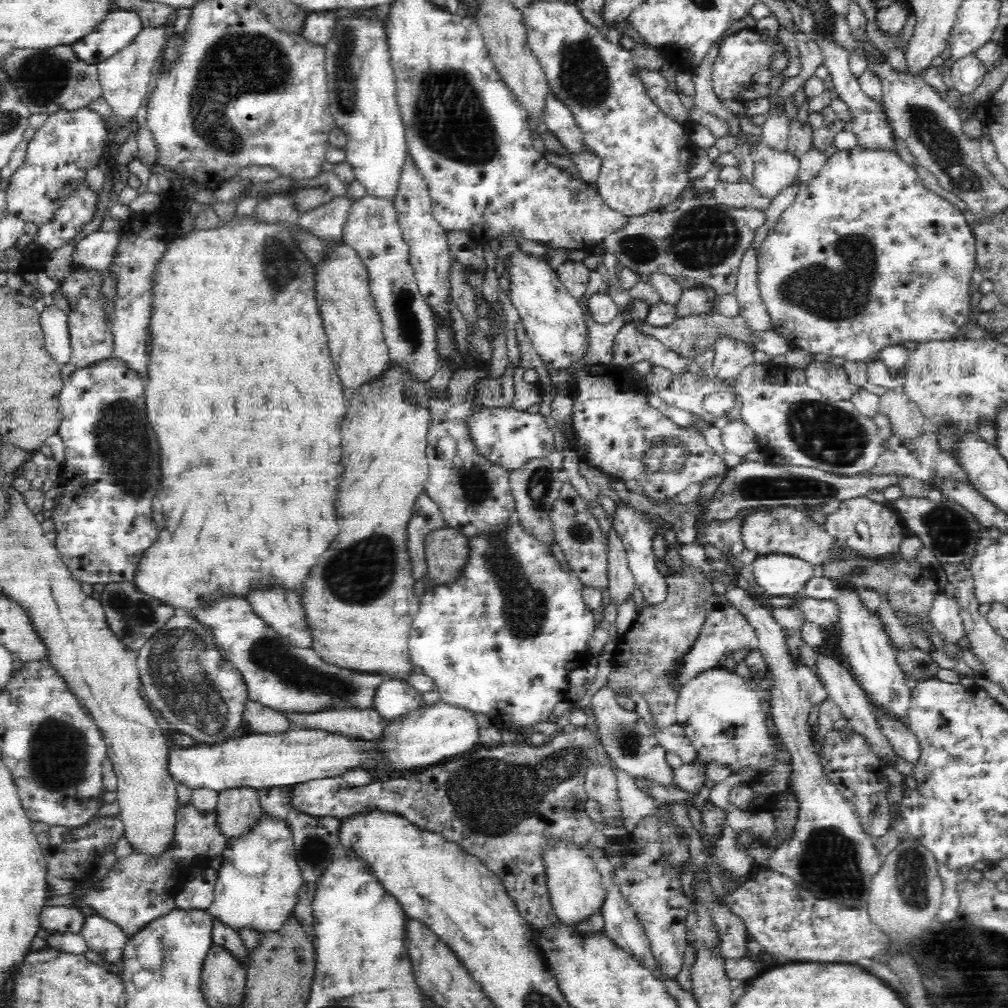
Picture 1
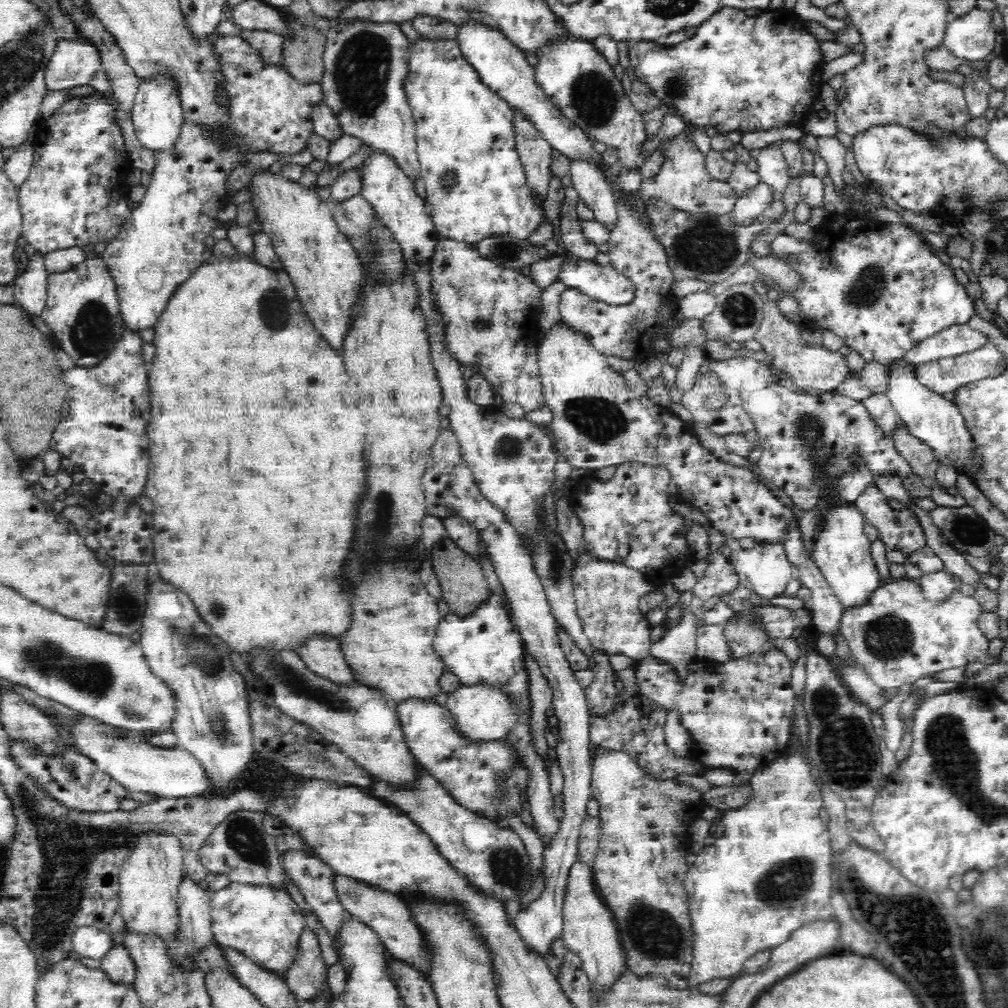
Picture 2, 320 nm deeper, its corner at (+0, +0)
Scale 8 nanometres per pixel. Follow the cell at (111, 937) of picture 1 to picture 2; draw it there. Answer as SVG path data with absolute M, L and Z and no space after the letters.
M113 944L99 961L99 968L114 984L133 984L135 981L135 964L124 945Z

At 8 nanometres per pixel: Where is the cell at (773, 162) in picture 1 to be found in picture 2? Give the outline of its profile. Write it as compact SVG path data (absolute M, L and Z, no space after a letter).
M760 179L754 186L747 188L735 202L732 209L732 220L736 223L749 223L758 213L766 210L777 197L774 196L774 187Z

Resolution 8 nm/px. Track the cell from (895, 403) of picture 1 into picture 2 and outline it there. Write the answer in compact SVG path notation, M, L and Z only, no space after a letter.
M904 421L895 424L891 437L896 450L914 467L916 476L926 482L934 480L938 468L936 454L926 443L908 432Z

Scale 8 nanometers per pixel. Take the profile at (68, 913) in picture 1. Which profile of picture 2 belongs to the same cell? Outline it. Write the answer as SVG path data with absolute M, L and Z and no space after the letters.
M78 925L71 934L72 950L83 957L100 960L102 955L113 945L113 941L107 930L94 926Z

